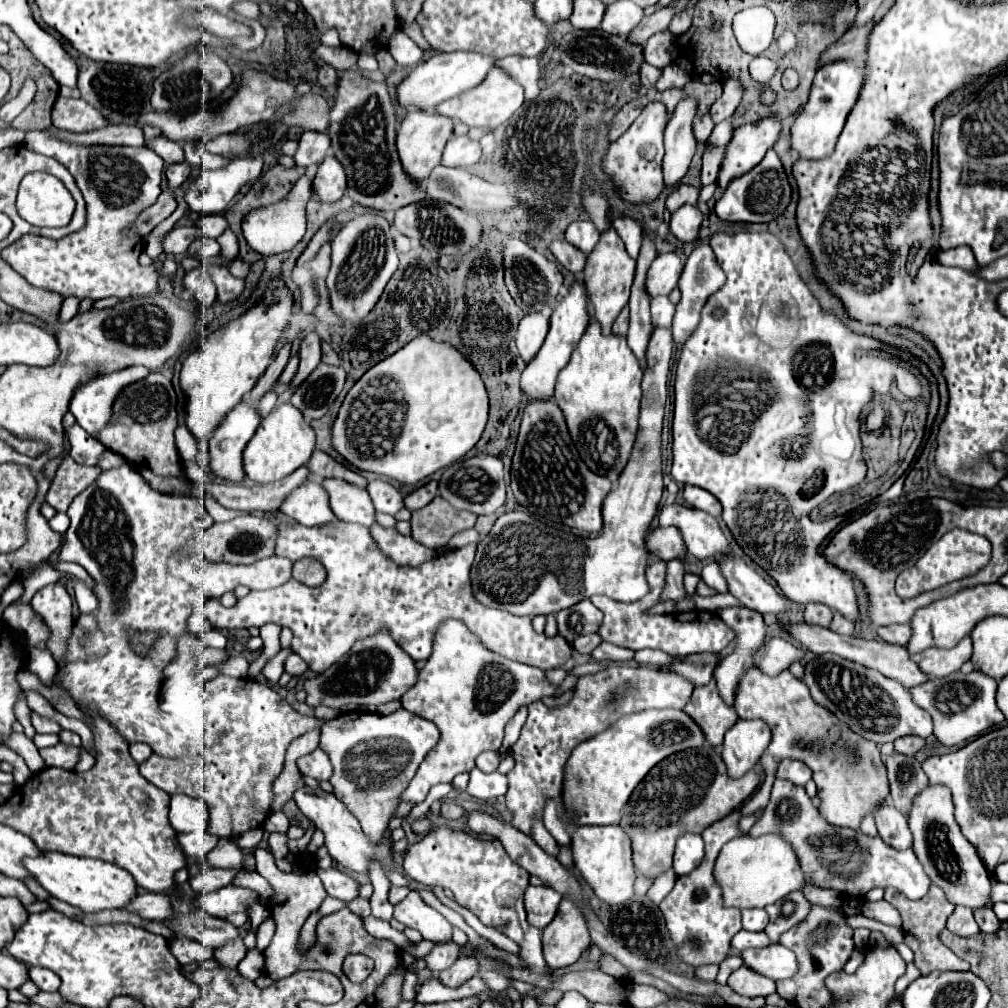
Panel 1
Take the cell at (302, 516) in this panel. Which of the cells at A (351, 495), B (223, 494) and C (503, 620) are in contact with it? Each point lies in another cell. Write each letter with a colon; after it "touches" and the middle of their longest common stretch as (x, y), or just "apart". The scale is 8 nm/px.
A: touches (328, 498)
B: touches (293, 488)
C: touches (316, 525)

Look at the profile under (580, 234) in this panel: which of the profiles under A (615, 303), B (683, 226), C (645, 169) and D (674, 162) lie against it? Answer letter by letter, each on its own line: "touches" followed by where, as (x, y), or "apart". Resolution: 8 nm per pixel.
A: touches (596, 245)
B: apart
C: apart
D: apart

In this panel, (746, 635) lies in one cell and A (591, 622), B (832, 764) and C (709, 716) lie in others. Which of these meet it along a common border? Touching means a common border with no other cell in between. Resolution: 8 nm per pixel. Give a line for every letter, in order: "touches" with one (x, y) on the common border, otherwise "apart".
A: apart
B: touches (737, 683)
C: touches (719, 693)

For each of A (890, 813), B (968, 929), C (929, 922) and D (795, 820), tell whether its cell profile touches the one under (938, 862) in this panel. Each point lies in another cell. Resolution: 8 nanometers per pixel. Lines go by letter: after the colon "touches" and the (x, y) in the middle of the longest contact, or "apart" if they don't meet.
A: touches (909, 831)
B: touches (972, 914)
C: touches (943, 893)
D: touches (922, 866)

